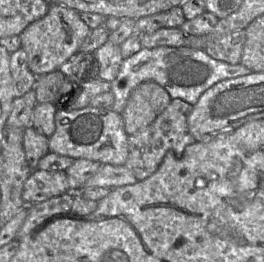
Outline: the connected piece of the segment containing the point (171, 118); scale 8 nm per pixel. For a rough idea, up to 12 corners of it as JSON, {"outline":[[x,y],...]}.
{"outline":[[170,104],[128,136],[125,166],[138,181],[169,150],[181,157],[196,142],[187,126],[193,105]]}

